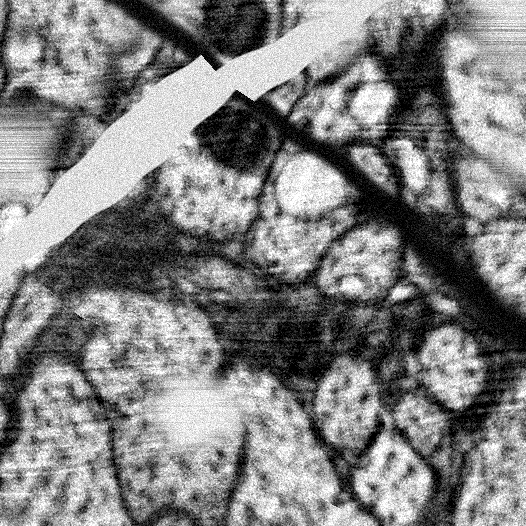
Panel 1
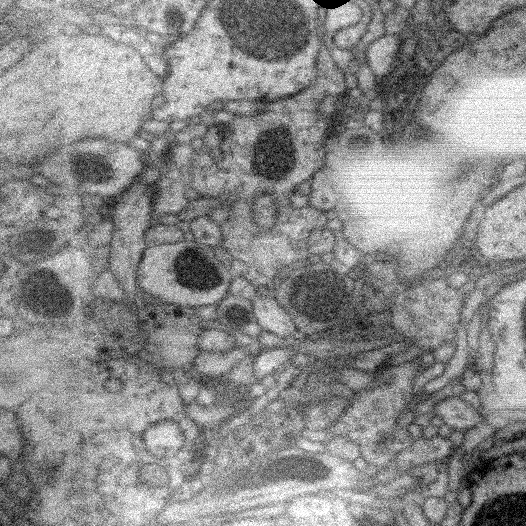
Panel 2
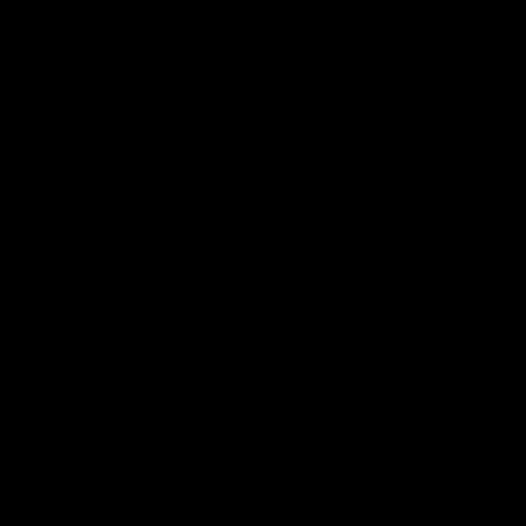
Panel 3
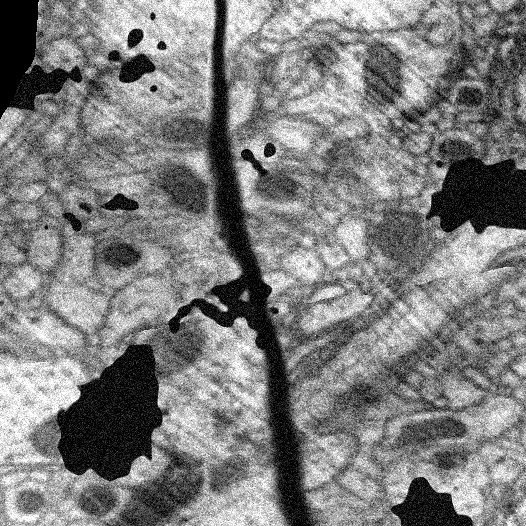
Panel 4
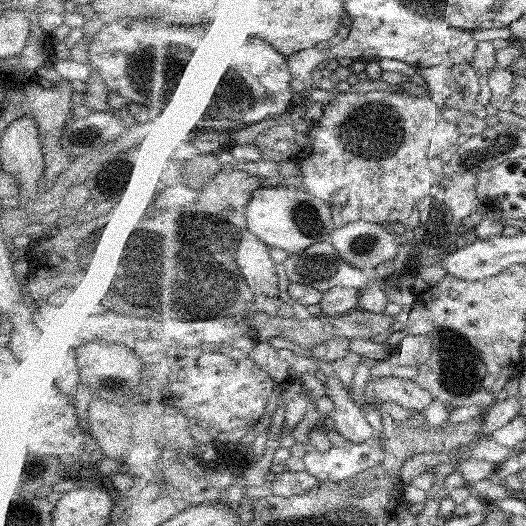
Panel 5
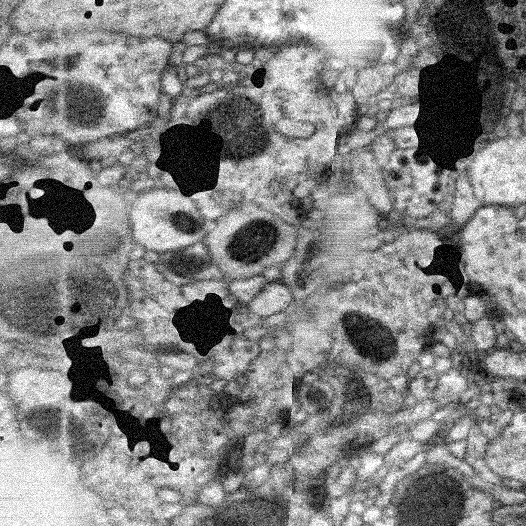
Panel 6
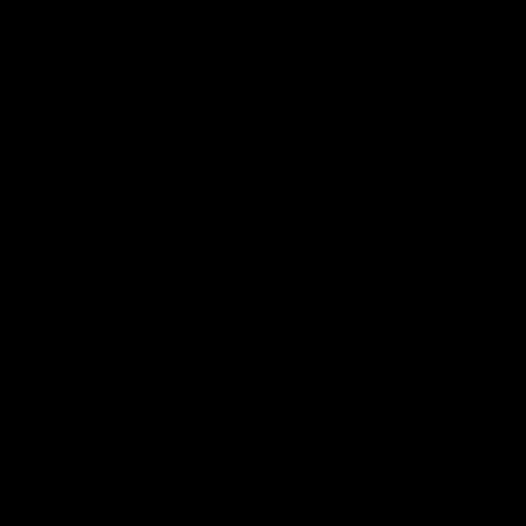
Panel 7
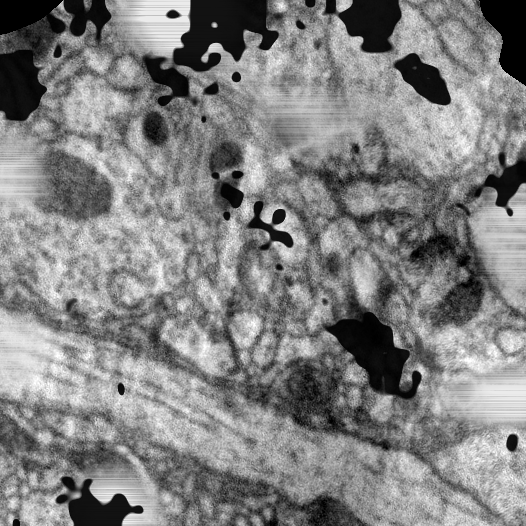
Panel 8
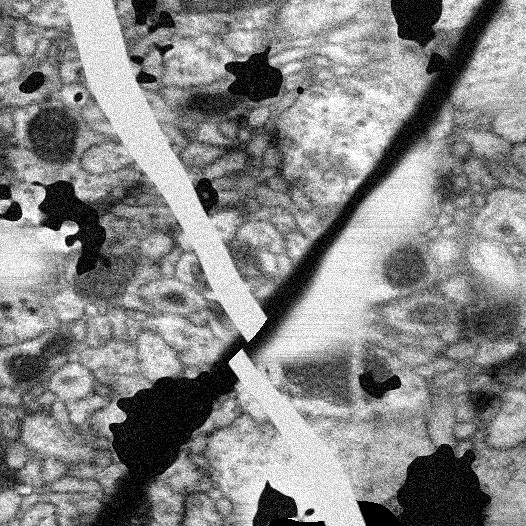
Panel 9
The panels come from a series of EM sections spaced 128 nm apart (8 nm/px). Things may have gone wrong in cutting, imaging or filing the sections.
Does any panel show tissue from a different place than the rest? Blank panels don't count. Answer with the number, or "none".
1

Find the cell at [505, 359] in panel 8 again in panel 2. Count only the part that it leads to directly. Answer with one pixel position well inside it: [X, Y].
[271, 154]

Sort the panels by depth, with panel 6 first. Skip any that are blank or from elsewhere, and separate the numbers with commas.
6, 5, 9, 2, 4, 8

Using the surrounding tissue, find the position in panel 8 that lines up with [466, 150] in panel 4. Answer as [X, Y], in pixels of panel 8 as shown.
[417, 418]

